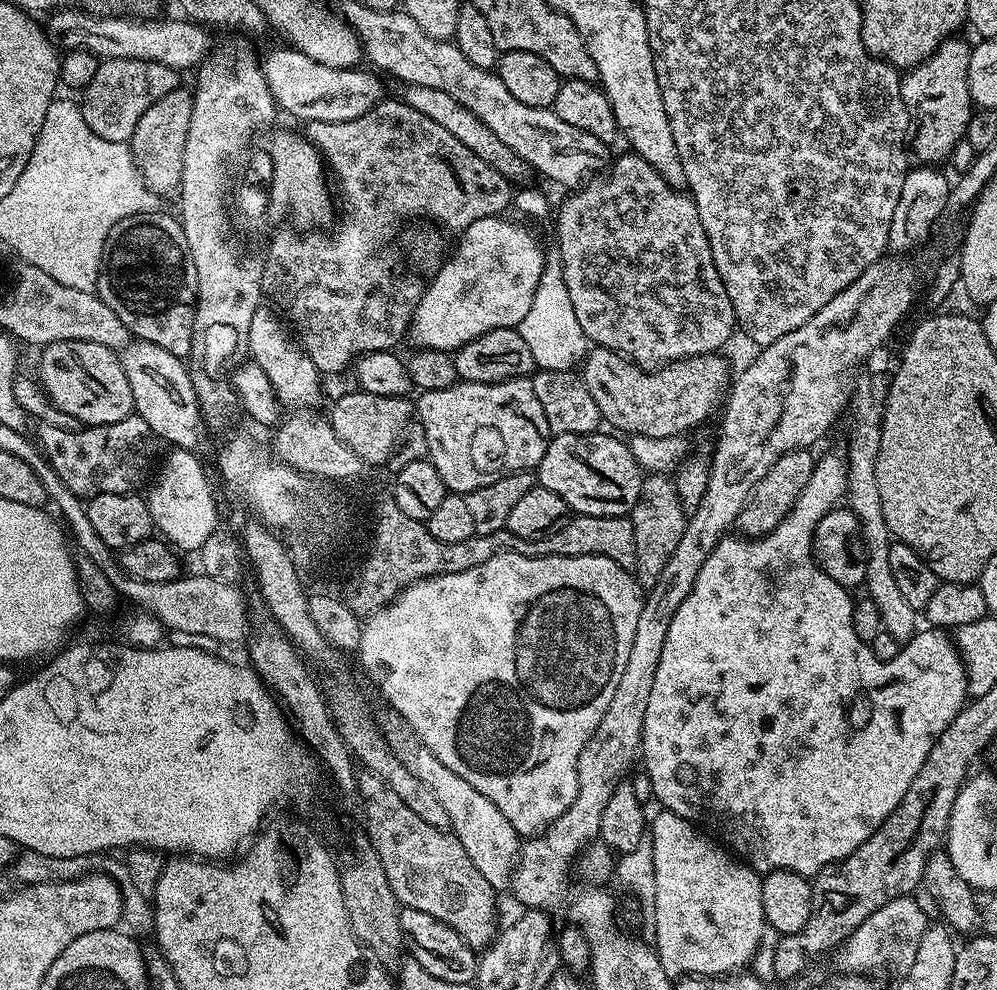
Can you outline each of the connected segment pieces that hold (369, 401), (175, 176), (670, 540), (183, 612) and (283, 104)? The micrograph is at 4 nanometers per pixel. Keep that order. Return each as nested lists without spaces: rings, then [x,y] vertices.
[[[353,390],[333,402],[330,423],[334,434],[338,434],[338,438],[342,438],[342,442],[346,442],[346,446],[350,446],[350,450],[354,450],[354,454],[358,454],[358,458],[363,460],[365,465],[384,466],[396,451],[404,427],[413,416],[414,404],[411,399]]]
[[[178,86],[166,98],[158,98],[138,126],[134,126],[134,134],[130,141],[134,166],[138,174],[142,174],[142,182],[157,198],[164,198],[177,191],[182,178],[182,154],[186,150],[186,134],[190,130],[190,114],[192,113],[192,92]]]
[[[671,475],[644,476],[642,490],[638,494],[638,502],[634,502],[630,519],[634,526],[634,546],[636,547],[634,575],[641,585],[650,586],[658,582],[658,574],[662,574],[662,566],[670,562],[670,554],[674,554],[678,541],[682,538],[682,530],[686,530],[688,525],[685,506],[678,498],[676,483]]]
[[[60,496],[60,503],[55,507],[59,515],[62,518],[64,515],[68,522],[66,526],[75,547],[80,547],[79,551],[90,558],[90,562],[94,562],[94,566],[98,566],[98,570],[102,570],[106,578],[110,578],[110,582],[125,601],[133,600],[139,609],[151,613],[169,633],[198,634],[203,636],[205,641],[221,640],[224,644],[236,644],[239,640],[244,642],[249,639],[248,604],[236,584],[218,582],[218,578],[210,578],[203,574],[181,574],[177,580],[170,582],[142,582],[142,578],[126,574],[114,549],[106,546],[102,538],[98,538],[98,530],[90,526],[88,509],[81,497]]]
[[[283,47],[276,48],[265,56],[263,53],[262,56],[268,89],[281,113],[289,112],[290,115],[297,116],[301,122],[350,122],[380,103],[382,93],[379,75],[371,71],[360,72],[359,67],[322,66],[314,62],[314,58],[306,58],[306,54],[302,54],[296,48]]]

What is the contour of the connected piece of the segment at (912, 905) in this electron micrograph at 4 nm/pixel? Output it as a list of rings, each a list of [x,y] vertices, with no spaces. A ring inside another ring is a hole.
[[[911,895],[896,896],[888,900],[862,926],[850,933],[842,947],[835,953],[836,964],[844,974],[876,974],[887,964],[896,964],[900,959],[905,965],[914,962],[914,954],[922,934],[930,927],[930,919],[920,909],[920,904]]]

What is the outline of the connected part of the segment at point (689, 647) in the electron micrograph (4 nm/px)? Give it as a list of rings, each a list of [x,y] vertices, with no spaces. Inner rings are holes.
[[[828,452],[824,457],[819,457],[816,460],[814,470],[810,474],[810,482],[806,482],[806,486],[798,494],[798,498],[786,514],[786,518],[782,518],[782,522],[778,522],[778,526],[774,526],[774,530],[770,530],[770,534],[751,538],[743,534],[729,534],[720,539],[718,546],[714,546],[714,550],[710,550],[710,558],[706,558],[706,562],[702,562],[702,570],[698,570],[698,578],[694,578],[694,586],[690,590],[690,594],[686,594],[686,600],[678,606],[678,610],[674,610],[674,616],[670,618],[670,628],[666,630],[666,640],[662,642],[662,654],[658,657],[658,668],[654,670],[654,684],[650,686],[650,698],[646,702],[646,718],[640,735],[639,755],[642,757],[642,770],[650,778],[653,797],[657,801],[660,799],[664,803],[661,805],[667,811],[678,814],[683,820],[690,820],[701,829],[707,830],[721,845],[727,846],[748,867],[755,868],[761,874],[773,872],[774,870],[790,870],[796,872],[799,876],[812,878],[823,868],[828,867],[829,864],[840,863],[840,861],[845,860],[852,854],[858,846],[862,846],[862,842],[866,842],[866,838],[894,812],[898,802],[902,802],[902,798],[906,796],[906,790],[910,790],[910,782],[914,782],[914,778],[918,776],[918,770],[922,770],[934,742],[938,742],[942,730],[946,730],[946,726],[950,726],[950,722],[954,722],[954,718],[962,711],[969,699],[964,663],[960,660],[960,653],[956,650],[953,637],[947,631],[937,630],[931,626],[925,627],[925,632],[923,630],[917,631],[912,639],[901,647],[898,658],[890,658],[890,662],[882,662],[878,658],[874,658],[871,647],[865,641],[860,640],[858,634],[854,634],[854,622],[852,621],[854,601],[849,589],[843,588],[838,582],[834,582],[834,578],[830,578],[830,574],[826,574],[826,570],[822,570],[812,556],[812,539],[818,522],[822,522],[825,514],[831,508],[837,507],[845,499],[847,490],[847,459],[841,453],[839,456],[836,452]]]

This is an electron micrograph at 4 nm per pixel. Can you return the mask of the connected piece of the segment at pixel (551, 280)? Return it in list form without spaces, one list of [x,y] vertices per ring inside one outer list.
[[[555,250],[545,259],[530,313],[519,325],[517,332],[526,340],[541,371],[546,369],[571,371],[587,355],[588,341],[582,326],[578,323],[578,318],[575,317],[574,306],[570,303],[570,294],[567,293],[566,280],[562,273],[560,254]]]

